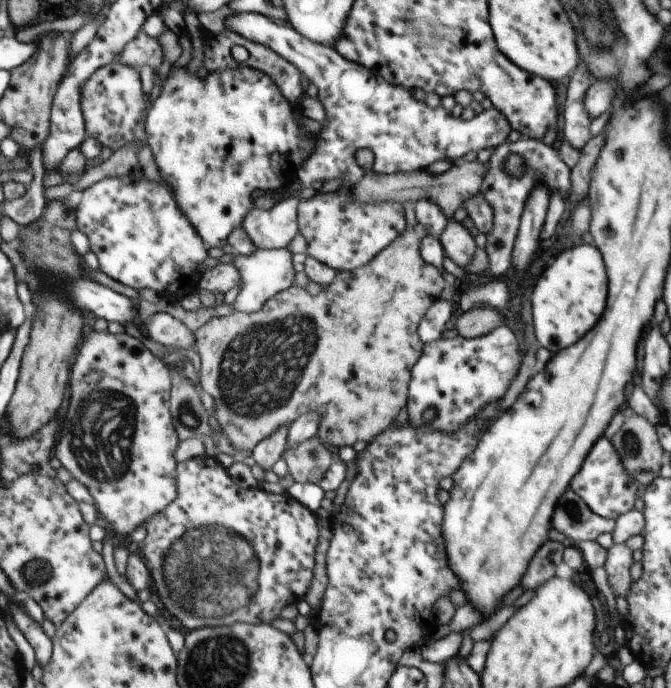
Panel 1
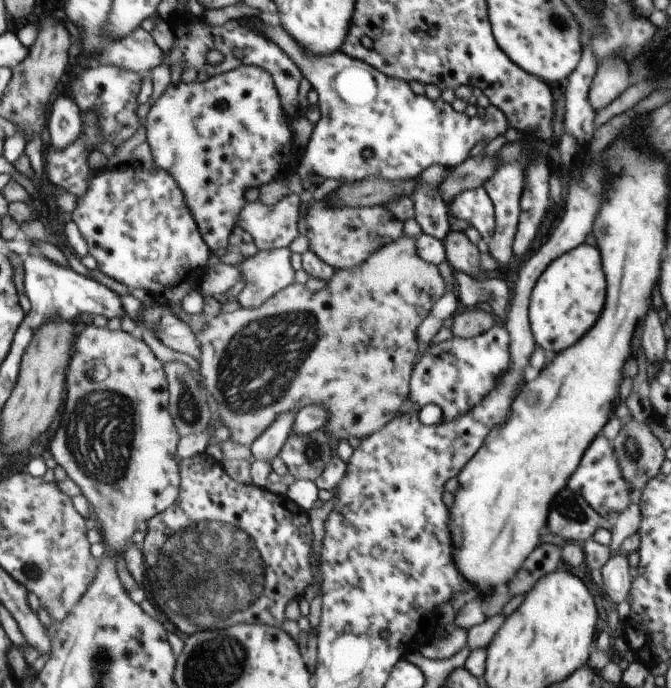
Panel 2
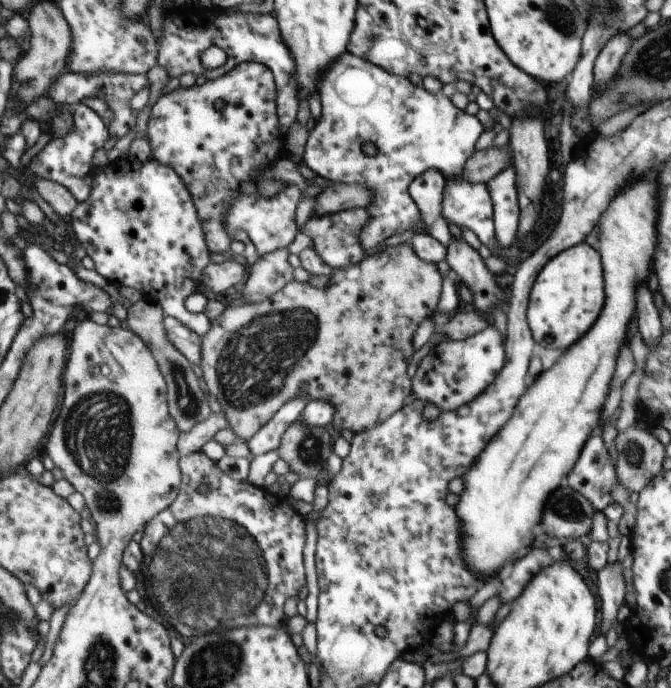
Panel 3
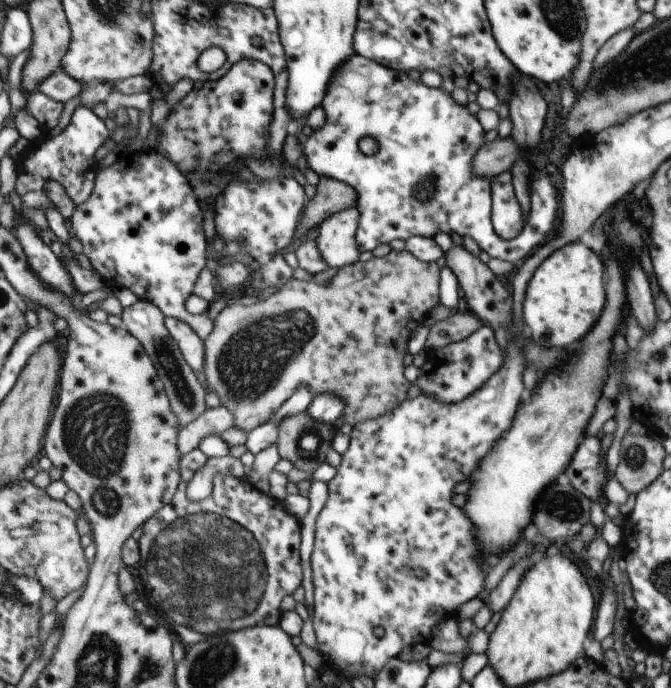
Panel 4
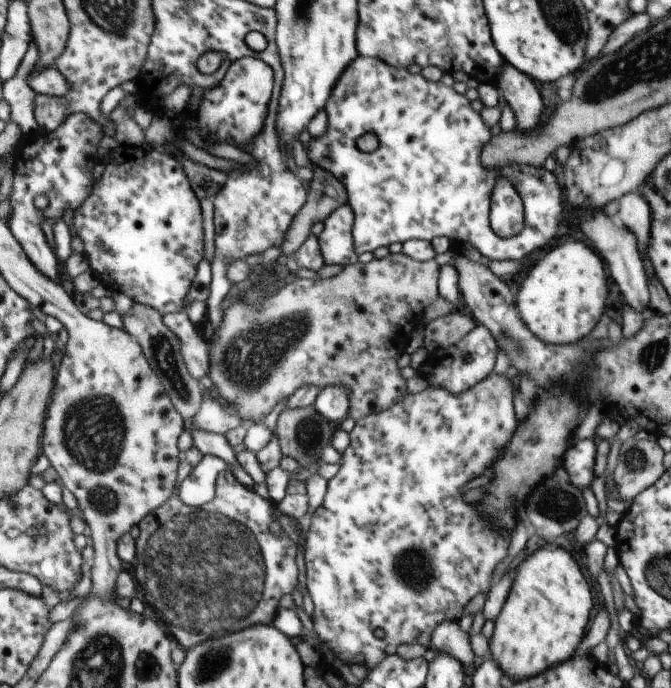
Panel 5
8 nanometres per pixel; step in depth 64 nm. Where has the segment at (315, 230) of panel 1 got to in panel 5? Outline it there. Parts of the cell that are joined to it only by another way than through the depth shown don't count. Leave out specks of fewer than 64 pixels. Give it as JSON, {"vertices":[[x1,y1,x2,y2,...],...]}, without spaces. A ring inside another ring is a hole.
{"vertices":[[349,204,340,206,323,220,324,229,318,237,325,264,348,266,358,262,352,229,354,212]]}

